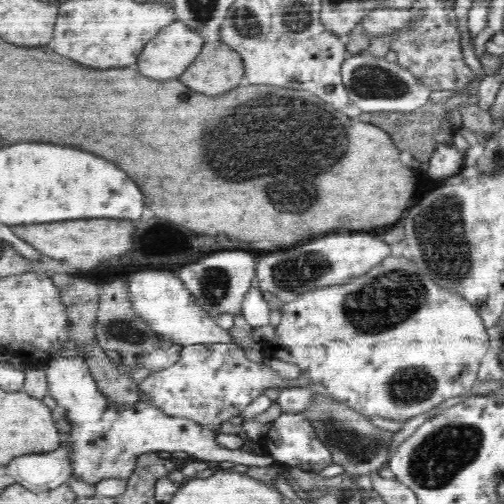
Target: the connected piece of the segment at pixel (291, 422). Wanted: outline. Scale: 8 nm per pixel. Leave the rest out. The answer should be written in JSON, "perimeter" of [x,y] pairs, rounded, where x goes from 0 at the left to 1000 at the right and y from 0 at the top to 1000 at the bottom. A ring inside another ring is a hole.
{"perimeter":[[[560,819],[512,879],[520,901],[536,903],[548,919],[587,927],[603,937],[631,938],[661,919],[655,893],[629,869],[627,851],[603,819]]]}

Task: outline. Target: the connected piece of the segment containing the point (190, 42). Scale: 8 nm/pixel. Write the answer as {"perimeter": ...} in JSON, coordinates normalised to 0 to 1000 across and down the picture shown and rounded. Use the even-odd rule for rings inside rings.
{"perimeter":[[[345,42],[290,87],[274,115],[278,147],[306,159],[349,155],[385,123],[407,83],[409,75],[397,65],[357,42]]]}

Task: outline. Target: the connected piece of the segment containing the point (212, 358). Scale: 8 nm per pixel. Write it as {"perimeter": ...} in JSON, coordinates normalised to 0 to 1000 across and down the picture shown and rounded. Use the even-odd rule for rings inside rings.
{"perimeter":[[[462,683],[379,685],[369,687],[355,702],[353,718],[337,728],[323,728],[317,738],[294,742],[274,764],[286,780],[278,794],[286,802],[308,806],[329,825],[369,829],[399,841],[427,861],[446,833],[476,825],[480,813],[512,786],[520,786],[532,770],[603,770],[617,754],[593,746],[567,754],[526,726],[492,714],[484,694]]]}

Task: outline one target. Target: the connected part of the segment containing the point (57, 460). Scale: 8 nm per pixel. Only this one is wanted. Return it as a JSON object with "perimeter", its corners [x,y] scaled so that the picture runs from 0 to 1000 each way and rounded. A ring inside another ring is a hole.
{"perimeter":[[[133,877],[93,899],[56,899],[24,911],[10,927],[32,958],[67,980],[95,976],[133,958],[143,940],[141,889]]]}

